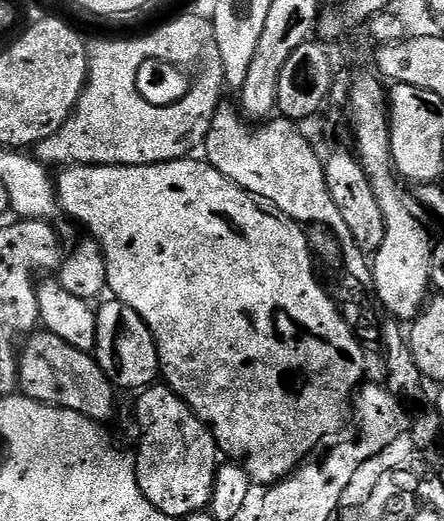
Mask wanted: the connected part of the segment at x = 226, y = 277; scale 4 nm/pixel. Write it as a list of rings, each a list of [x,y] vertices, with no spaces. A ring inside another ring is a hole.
[[[187,156],[178,158],[174,162],[161,162],[160,164],[148,164],[147,166],[68,166],[59,169],[56,174],[56,189],[58,191],[58,204],[61,211],[70,218],[75,218],[78,222],[83,222],[90,229],[90,234],[94,238],[98,238],[97,245],[100,247],[100,253],[104,264],[106,265],[106,284],[111,294],[117,301],[128,304],[128,308],[135,310],[140,316],[140,320],[144,320],[144,324],[148,324],[148,328],[152,332],[152,336],[156,340],[156,348],[158,349],[158,365],[160,367],[161,377],[164,379],[165,385],[171,390],[176,391],[182,399],[192,408],[192,412],[196,412],[196,416],[200,421],[206,423],[206,427],[214,434],[214,438],[218,442],[219,451],[227,459],[242,460],[246,473],[250,478],[258,484],[273,484],[281,482],[286,475],[291,474],[293,470],[297,470],[300,463],[307,457],[306,445],[310,442],[310,430],[326,430],[330,426],[330,394],[346,394],[357,391],[360,383],[363,381],[362,373],[366,370],[366,354],[363,343],[359,342],[355,331],[342,318],[342,310],[332,299],[326,295],[324,287],[318,283],[318,278],[314,275],[314,262],[310,259],[310,242],[306,239],[303,223],[296,222],[286,214],[279,214],[273,208],[267,208],[259,199],[250,194],[244,188],[240,188],[232,180],[228,180],[228,176],[221,174],[215,166],[210,165],[205,160],[199,160],[197,157]]]

